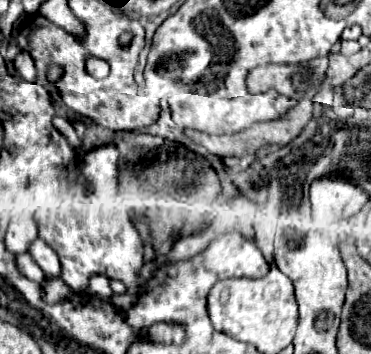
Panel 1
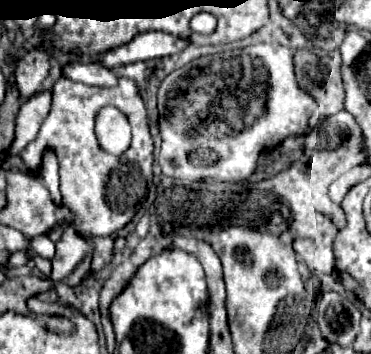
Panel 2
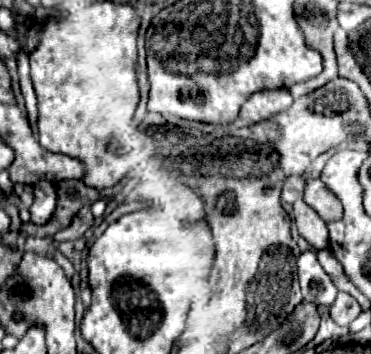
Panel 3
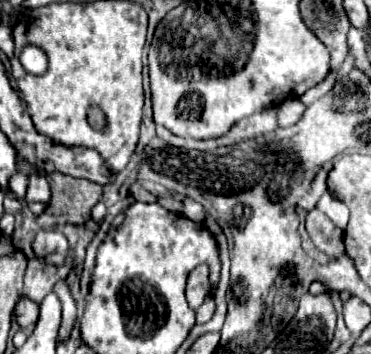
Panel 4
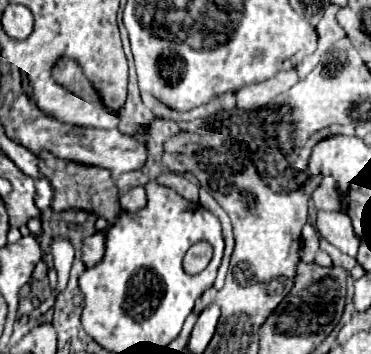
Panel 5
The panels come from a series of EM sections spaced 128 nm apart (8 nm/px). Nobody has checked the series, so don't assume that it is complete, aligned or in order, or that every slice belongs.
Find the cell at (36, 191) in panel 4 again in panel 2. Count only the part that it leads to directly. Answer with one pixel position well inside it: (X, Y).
(72, 249)

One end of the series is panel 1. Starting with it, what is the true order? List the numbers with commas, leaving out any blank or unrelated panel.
1, 5, 4, 3, 2

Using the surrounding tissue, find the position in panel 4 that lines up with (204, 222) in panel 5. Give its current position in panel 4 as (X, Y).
(206, 239)

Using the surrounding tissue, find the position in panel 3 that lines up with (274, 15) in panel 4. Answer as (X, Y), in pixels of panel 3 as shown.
(283, 13)

